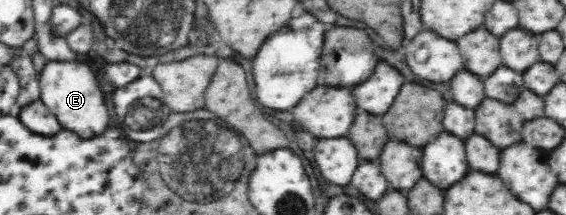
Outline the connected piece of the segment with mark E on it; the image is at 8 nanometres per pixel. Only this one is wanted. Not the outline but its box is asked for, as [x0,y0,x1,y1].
[39,61,111,139]

